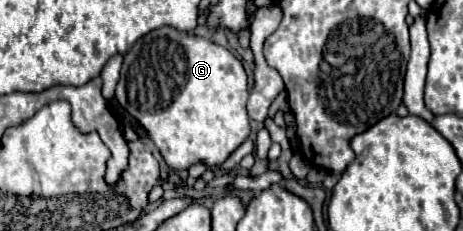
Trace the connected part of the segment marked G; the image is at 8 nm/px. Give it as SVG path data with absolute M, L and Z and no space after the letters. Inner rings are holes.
M161 27L141 37L125 55L121 77L115 89L119 105L133 115L149 133L171 169L189 169L193 163L203 161L207 165L223 163L249 135L247 115L247 75L239 59L225 47L191 33L183 33L175 27Z

